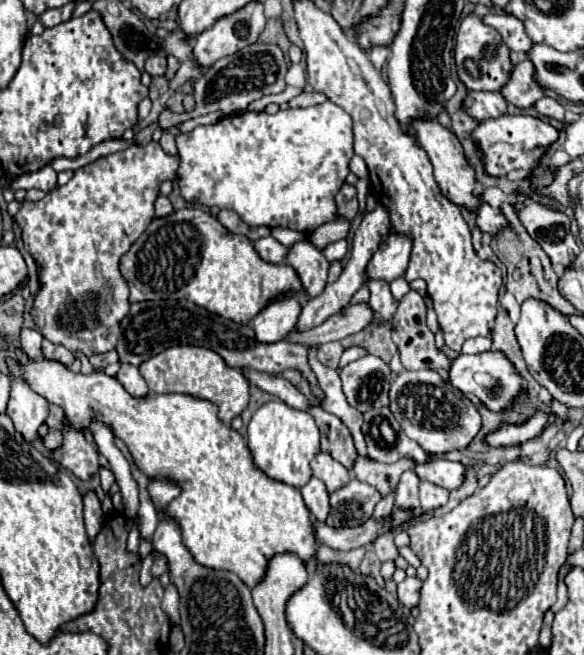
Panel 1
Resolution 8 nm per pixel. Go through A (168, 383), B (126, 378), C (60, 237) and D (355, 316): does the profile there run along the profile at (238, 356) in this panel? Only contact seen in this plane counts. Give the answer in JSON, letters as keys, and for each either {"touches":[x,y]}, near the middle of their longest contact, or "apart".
{"A":{"touches":[194,345]},"B":{"touches":[130,363]},"C":{"touches":[120,326]},"D":{"touches":[297,342]}}

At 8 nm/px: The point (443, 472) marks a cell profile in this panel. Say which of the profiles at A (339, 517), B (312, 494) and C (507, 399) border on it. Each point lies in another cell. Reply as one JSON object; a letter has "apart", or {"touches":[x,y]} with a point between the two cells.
{"A":"apart","B":"apart","C":"apart"}

